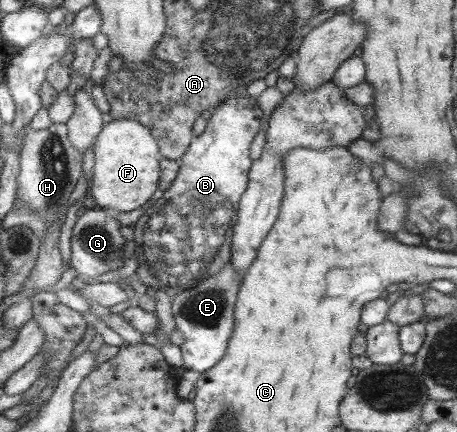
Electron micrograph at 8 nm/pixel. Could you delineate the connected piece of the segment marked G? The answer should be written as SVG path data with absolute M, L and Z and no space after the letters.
M101 208L87 209L82 216L78 217L72 228L70 238L70 260L69 264L78 274L86 280L100 276L102 272L114 270L122 266L118 254L124 244L118 226L120 222L112 216L106 216Z

